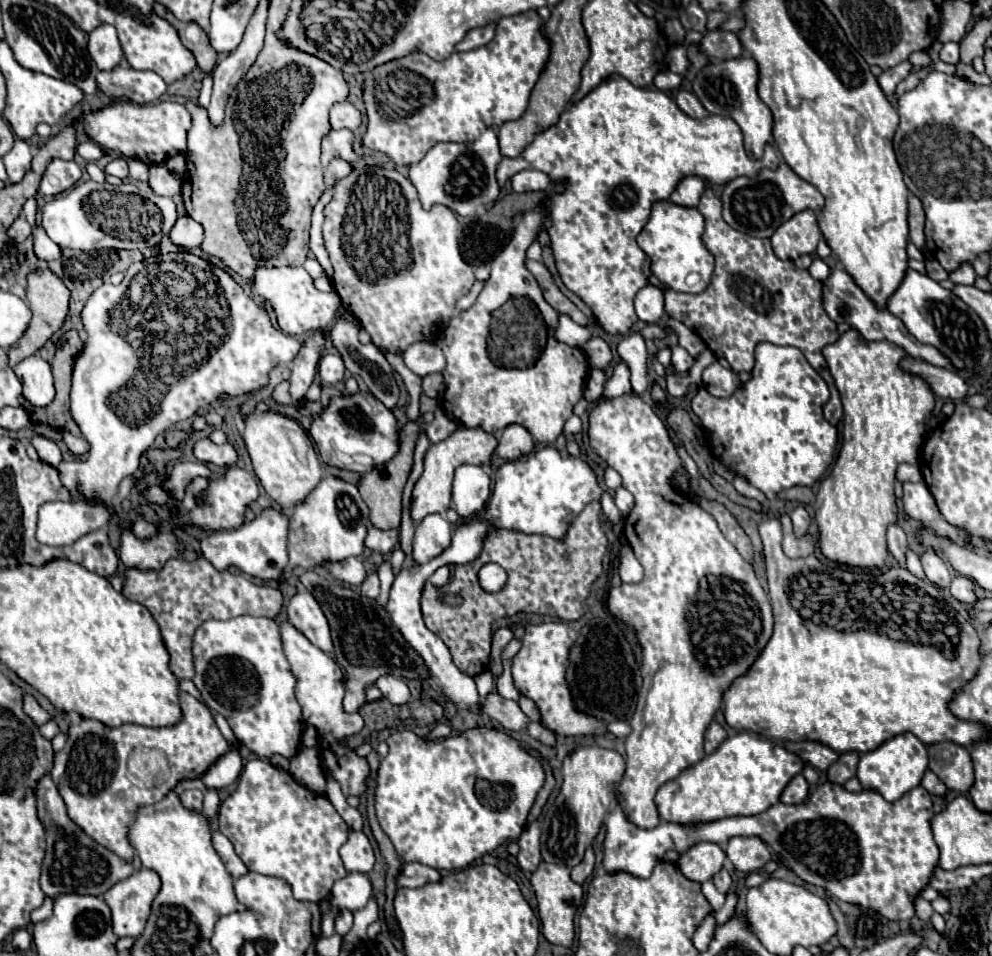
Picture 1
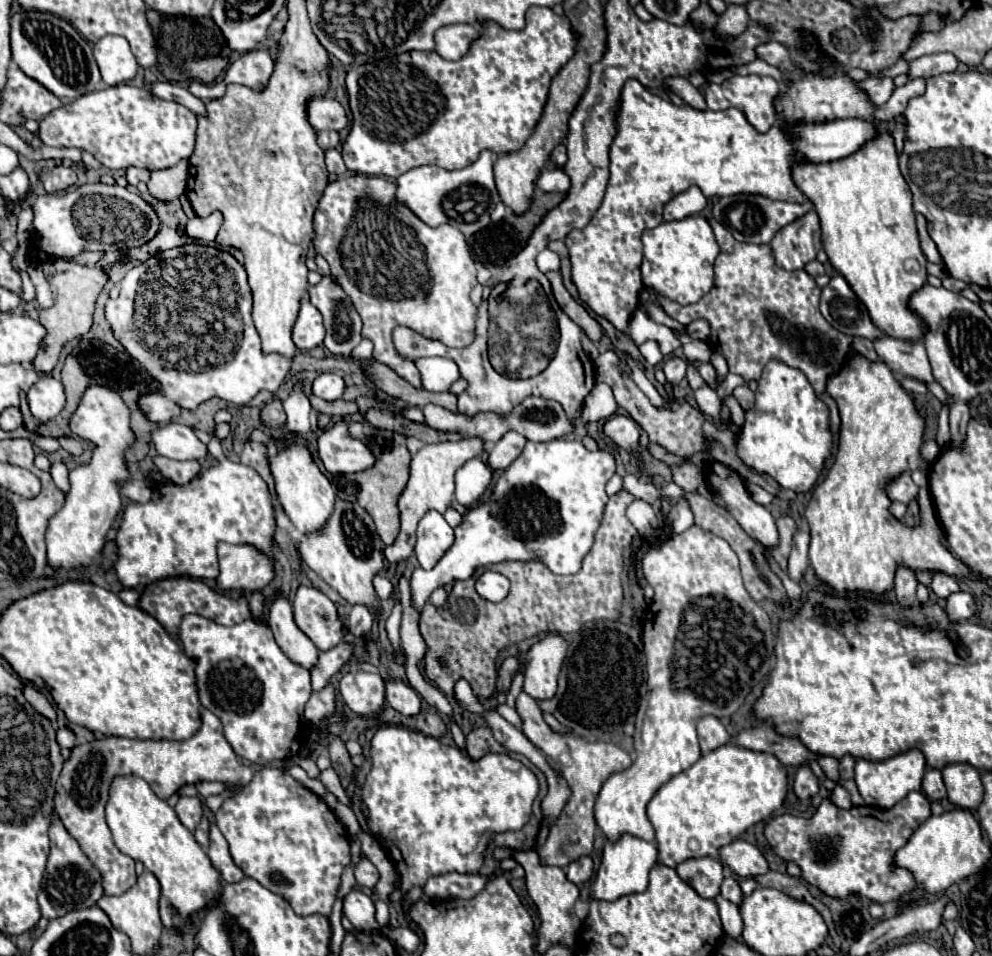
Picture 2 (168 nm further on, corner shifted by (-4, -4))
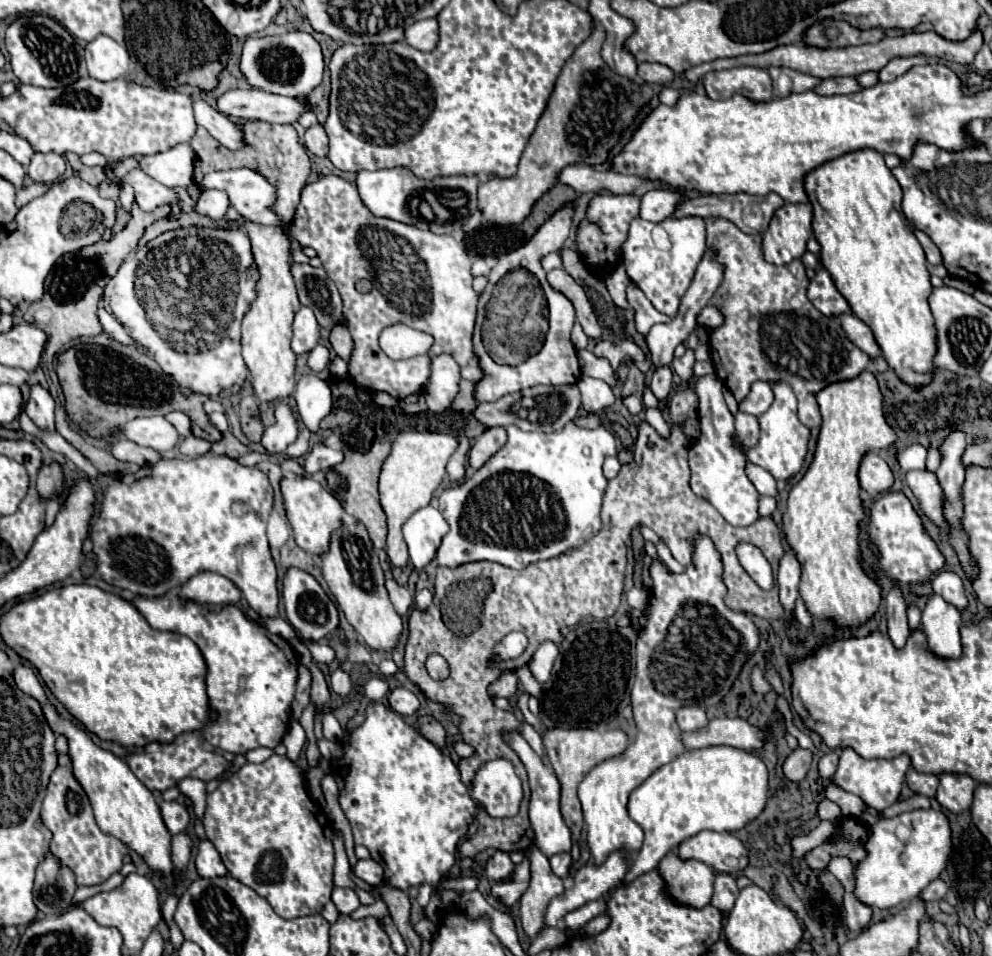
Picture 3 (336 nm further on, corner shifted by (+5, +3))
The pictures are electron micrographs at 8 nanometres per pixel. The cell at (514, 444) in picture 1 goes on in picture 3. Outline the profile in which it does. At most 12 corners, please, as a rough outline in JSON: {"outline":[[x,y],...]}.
{"outline":[[504,427],[486,429],[470,449],[480,469],[506,443]]}

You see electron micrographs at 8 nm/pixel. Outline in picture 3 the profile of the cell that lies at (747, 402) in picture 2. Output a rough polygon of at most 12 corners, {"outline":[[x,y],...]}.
{"outline":[[706,219],[724,267],[710,331],[716,375],[740,403],[788,381],[798,417],[870,357],[806,297],[800,259]]}

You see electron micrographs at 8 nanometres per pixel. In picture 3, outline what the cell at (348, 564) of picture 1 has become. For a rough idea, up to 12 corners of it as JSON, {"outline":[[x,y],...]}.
{"outline":[[386,579],[386,591],[398,615],[412,605],[408,589]]}

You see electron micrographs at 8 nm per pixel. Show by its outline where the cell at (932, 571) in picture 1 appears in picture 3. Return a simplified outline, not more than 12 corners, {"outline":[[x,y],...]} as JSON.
{"outline":[[952,571],[932,577],[932,591],[960,611],[968,605],[962,579]]}

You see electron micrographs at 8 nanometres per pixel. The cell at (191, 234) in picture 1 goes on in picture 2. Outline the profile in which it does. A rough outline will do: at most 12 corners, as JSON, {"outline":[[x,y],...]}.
{"outline":[[223,214],[193,218],[187,234],[203,244],[213,244],[223,224]]}

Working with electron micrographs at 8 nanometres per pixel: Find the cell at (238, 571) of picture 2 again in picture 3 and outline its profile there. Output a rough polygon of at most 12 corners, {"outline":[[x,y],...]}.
{"outline":[[202,571],[180,597],[202,605],[228,605],[242,591],[224,575]]}

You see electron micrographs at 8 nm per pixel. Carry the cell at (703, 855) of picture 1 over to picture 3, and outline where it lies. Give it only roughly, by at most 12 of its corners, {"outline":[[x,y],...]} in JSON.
{"outline":[[668,853],[660,865],[666,891],[690,907],[712,897],[714,869]]}

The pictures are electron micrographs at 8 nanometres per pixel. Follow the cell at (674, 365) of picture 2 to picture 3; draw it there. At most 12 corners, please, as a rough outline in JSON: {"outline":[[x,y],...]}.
{"outline":[[656,367],[650,389],[666,399],[672,385],[670,367]]}

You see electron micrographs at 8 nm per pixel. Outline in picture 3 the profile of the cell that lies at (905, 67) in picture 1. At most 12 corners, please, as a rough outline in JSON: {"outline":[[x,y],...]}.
{"outline":[[856,77],[824,79],[818,95],[850,95],[862,91]]}

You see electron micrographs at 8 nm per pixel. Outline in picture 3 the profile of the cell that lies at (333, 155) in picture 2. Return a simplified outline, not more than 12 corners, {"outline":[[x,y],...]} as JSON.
{"outline":[[318,123],[306,129],[304,145],[316,157],[326,157],[328,137]]}

